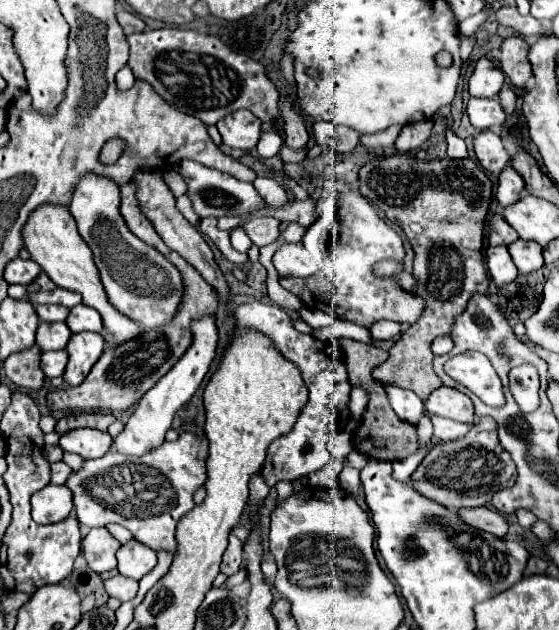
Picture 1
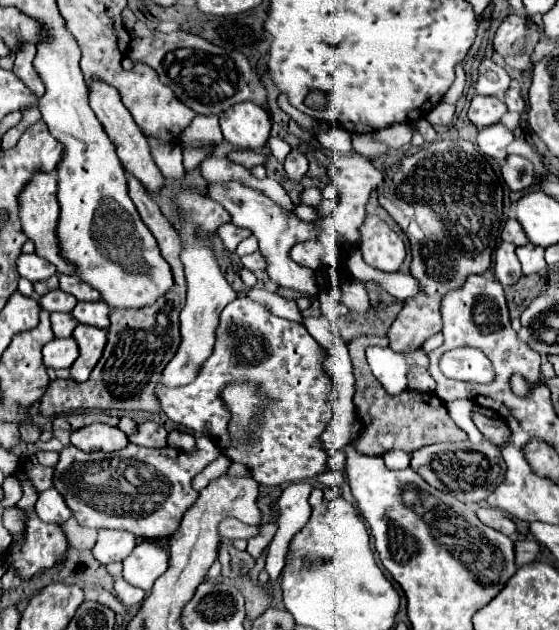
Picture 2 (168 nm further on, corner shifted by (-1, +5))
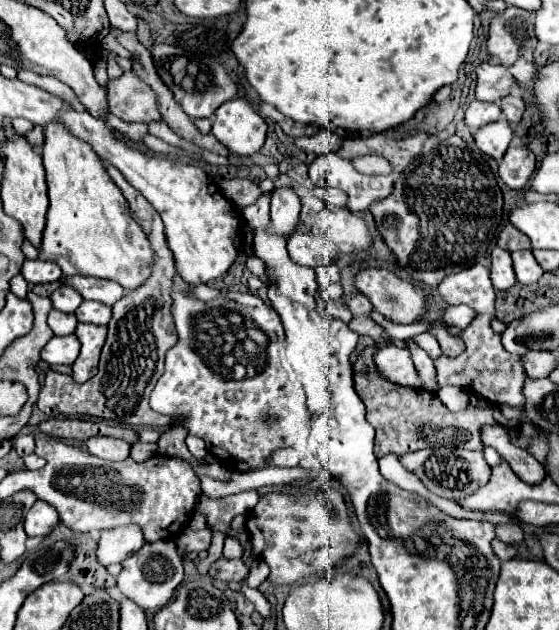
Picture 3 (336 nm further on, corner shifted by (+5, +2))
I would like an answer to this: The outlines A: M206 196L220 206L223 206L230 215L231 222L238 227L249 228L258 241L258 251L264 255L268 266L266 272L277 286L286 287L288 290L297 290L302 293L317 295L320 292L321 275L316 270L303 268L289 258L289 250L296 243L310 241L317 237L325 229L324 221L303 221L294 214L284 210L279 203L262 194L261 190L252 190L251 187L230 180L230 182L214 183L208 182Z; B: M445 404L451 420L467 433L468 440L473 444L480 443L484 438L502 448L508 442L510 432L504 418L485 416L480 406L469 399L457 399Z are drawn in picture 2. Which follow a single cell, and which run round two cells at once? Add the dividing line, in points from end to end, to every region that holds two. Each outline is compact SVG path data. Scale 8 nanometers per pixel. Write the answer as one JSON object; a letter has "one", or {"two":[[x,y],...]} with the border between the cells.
{"A":"one","B":{"two":[[474,402],[469,416],[484,437]]}}

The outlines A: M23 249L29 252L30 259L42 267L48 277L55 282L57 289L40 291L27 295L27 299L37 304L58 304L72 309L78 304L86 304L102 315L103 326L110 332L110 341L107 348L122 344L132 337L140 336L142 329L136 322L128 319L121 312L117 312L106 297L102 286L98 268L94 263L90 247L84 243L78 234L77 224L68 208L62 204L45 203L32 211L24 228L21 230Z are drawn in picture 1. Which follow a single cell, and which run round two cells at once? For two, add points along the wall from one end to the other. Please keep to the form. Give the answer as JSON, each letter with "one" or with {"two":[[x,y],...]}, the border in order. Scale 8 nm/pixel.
{"A":{"two":[[58,288],[77,291],[81,295],[81,302]]}}

